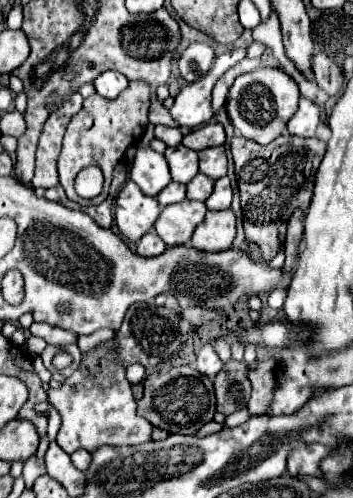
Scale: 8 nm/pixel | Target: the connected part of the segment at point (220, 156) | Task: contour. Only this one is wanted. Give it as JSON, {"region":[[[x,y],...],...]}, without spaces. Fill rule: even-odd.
{"region":[[[224,145],[220,147],[208,147],[208,149],[202,149],[200,153],[200,171],[204,175],[208,175],[210,179],[220,179],[226,175],[226,151],[224,151]]]}

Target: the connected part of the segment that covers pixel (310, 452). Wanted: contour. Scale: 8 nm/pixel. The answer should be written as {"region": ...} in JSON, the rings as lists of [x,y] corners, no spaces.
{"region":[[[310,443],[296,447],[288,455],[288,467],[292,475],[316,475],[320,477],[320,461],[328,455],[328,447],[322,443]]]}

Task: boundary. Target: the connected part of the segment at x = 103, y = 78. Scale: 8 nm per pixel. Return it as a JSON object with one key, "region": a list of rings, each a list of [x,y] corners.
{"region":[[[104,71],[100,77],[94,79],[96,93],[106,99],[116,99],[128,87],[128,83],[130,81],[118,71]]]}

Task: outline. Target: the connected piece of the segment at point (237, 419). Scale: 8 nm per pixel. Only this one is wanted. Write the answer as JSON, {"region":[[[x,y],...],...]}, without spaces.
{"region":[[[242,409],[242,411],[238,411],[238,413],[228,415],[226,421],[224,421],[224,425],[226,425],[226,427],[236,427],[236,425],[240,425],[240,423],[246,423],[248,419],[250,419],[248,409]]]}

